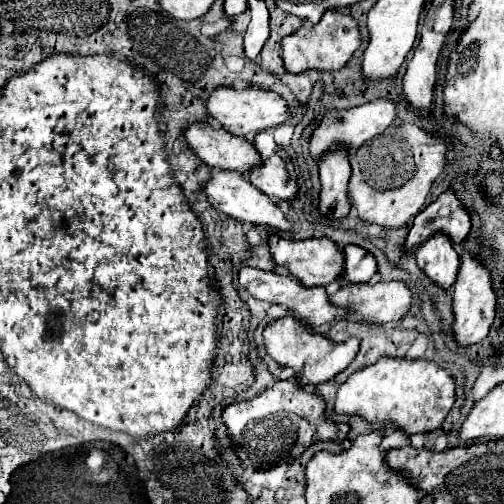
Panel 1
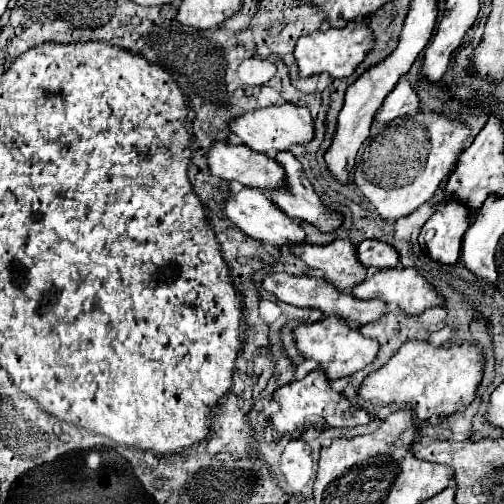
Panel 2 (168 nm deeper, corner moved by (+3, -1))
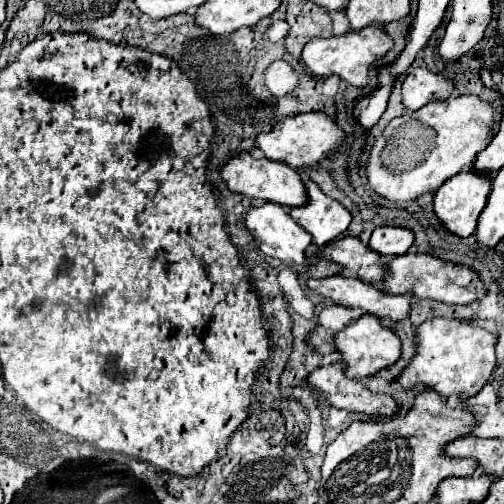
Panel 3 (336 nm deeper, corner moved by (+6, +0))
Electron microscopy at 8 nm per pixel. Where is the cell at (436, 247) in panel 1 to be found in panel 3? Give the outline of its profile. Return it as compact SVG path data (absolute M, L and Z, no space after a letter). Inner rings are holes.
M460 172L454 178L446 180L434 194L434 214L440 220L440 224L454 236L466 238L474 234L478 216L482 208L486 206L486 198L490 194L490 178L488 176L478 176L476 172Z

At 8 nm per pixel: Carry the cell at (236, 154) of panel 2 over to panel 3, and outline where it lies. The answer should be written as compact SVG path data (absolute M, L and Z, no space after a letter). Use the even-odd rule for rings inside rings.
M240 152L232 156L220 170L222 180L228 184L232 192L244 194L248 198L258 198L264 202L276 202L282 206L302 206L306 202L306 188L304 182L300 180L298 172L292 170L288 164L278 164L270 162L266 158L252 158L248 152Z

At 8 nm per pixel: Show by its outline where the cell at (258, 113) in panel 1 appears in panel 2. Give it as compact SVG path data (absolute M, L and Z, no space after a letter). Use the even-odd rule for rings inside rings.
M283 103L283 105L271 105L263 109L255 109L239 117L237 121L231 123L231 131L243 139L243 143L257 153L265 153L267 157L275 159L277 153L289 151L293 145L303 145L309 143L315 137L315 125L311 119L311 113L307 107L297 107L293 103Z

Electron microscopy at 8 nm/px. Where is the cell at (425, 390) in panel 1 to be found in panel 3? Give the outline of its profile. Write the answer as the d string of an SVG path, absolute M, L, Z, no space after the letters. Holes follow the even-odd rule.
M434 318L426 320L416 330L416 352L406 368L396 376L396 384L404 390L410 388L430 388L448 400L450 396L474 396L480 388L490 380L492 370L496 366L496 338L484 330L474 328L462 320L448 320L448 318Z

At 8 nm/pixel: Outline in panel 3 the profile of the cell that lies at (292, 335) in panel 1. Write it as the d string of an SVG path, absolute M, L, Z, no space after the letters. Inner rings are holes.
M364 314L356 322L338 330L334 334L334 348L336 348L336 352L342 354L342 362L346 364L344 376L356 378L356 380L376 374L380 368L396 362L400 356L400 344L398 344L398 338L394 336L394 332L390 332L388 326L380 326L378 318L370 316L370 314Z

